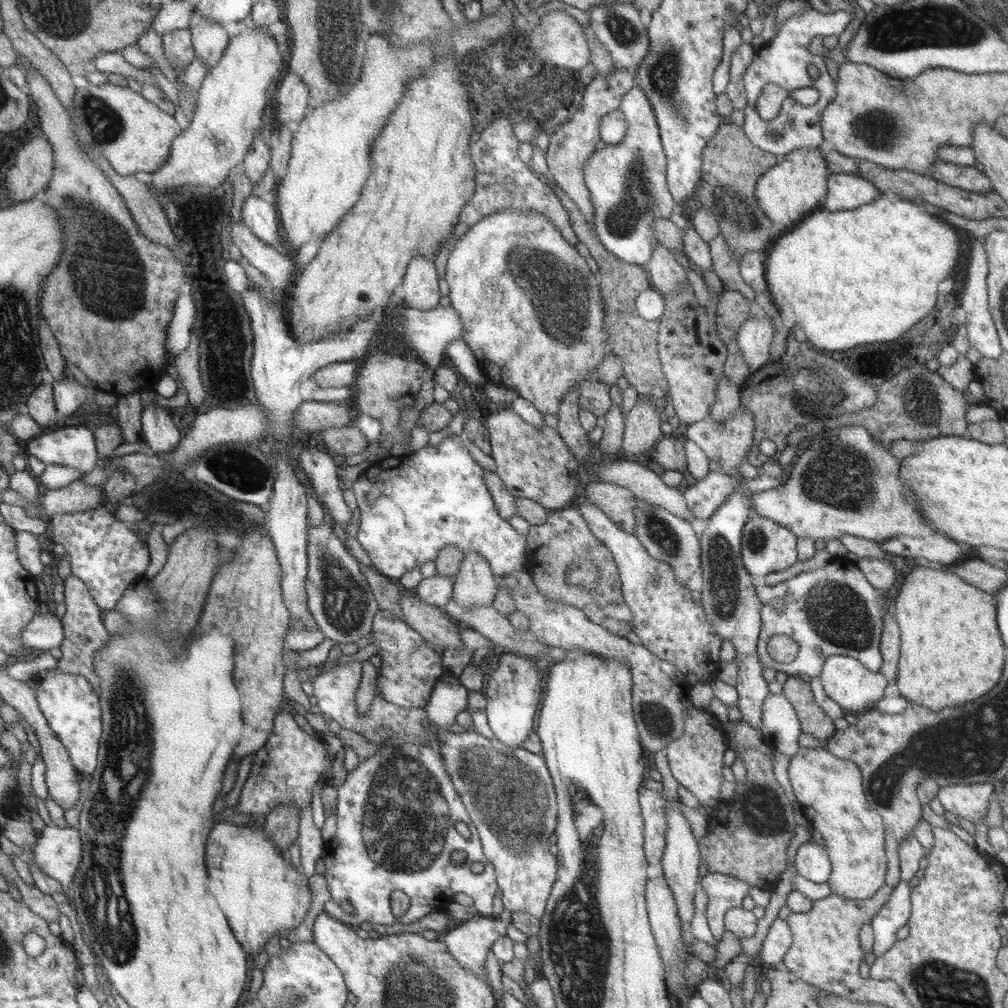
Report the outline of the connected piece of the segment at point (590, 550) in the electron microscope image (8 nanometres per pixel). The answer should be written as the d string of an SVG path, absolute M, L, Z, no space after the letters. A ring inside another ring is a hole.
M549 510L547 521L541 525L531 525L527 537L527 568L533 573L538 589L545 594L546 598L550 598L554 603L579 608L593 624L606 628L616 636L626 637L629 632L632 632L634 616L631 608L623 600L618 566L610 550L594 536L579 512ZM576 560L590 560L592 564L596 564L596 568L600 571L600 577L596 583L598 587L586 591L584 587L566 583L568 566Z

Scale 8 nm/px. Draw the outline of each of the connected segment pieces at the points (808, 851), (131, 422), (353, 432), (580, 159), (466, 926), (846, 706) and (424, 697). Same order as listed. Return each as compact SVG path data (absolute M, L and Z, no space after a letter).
M813 840L798 848L794 865L800 876L819 885L826 883L831 873L831 860L825 846Z
M134 391L117 395L118 422L126 442L140 442L143 440L141 431L141 392Z
M355 423L341 426L340 428L327 428L321 431L320 440L324 442L336 455L355 456L366 450L369 445L368 440Z
M618 67L606 76L597 74L595 81L590 82L585 88L582 108L562 118L560 125L550 136L550 145L545 153L549 177L577 204L578 210L584 214L586 222L590 224L593 231L595 230L594 207L592 207L592 199L583 177L583 166L596 152L596 145L601 141L600 120L620 107L625 94L633 88L633 76L633 71L620 70Z
M480 914L459 921L439 934L450 954L462 963L467 971L472 971L489 983L485 960L488 958L488 950L501 936L507 936L504 923L500 919L491 919Z
M832 655L826 659L822 672L817 676L823 690L833 702L836 702L846 713L867 712L874 709L878 700L884 697L889 680L880 672L872 672L859 660L850 656Z
M378 610L372 620L374 644L381 646L378 656L383 660L378 666L377 694L382 700L404 708L427 706L437 680L444 674L439 653L434 651L436 644L421 636L416 629L406 624L394 614Z

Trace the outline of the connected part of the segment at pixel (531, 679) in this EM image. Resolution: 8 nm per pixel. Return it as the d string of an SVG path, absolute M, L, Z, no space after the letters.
M501 650L498 666L481 691L488 700L485 712L489 726L495 734L494 738L511 747L522 747L522 743L534 730L542 683L534 659Z

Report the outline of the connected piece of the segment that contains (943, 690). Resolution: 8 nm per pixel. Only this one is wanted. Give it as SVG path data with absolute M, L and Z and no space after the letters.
M913 563L911 569L894 606L901 639L895 678L900 697L936 712L977 700L996 687L1005 663L1005 642L996 621L996 596L945 570Z

